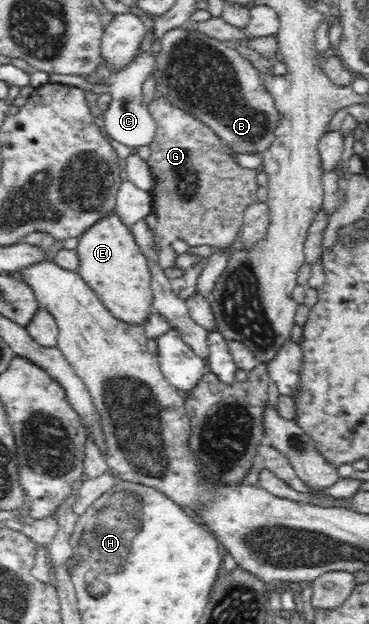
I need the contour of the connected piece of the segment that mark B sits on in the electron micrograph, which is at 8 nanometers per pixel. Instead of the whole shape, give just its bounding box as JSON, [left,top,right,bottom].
[152,26,279,154]

